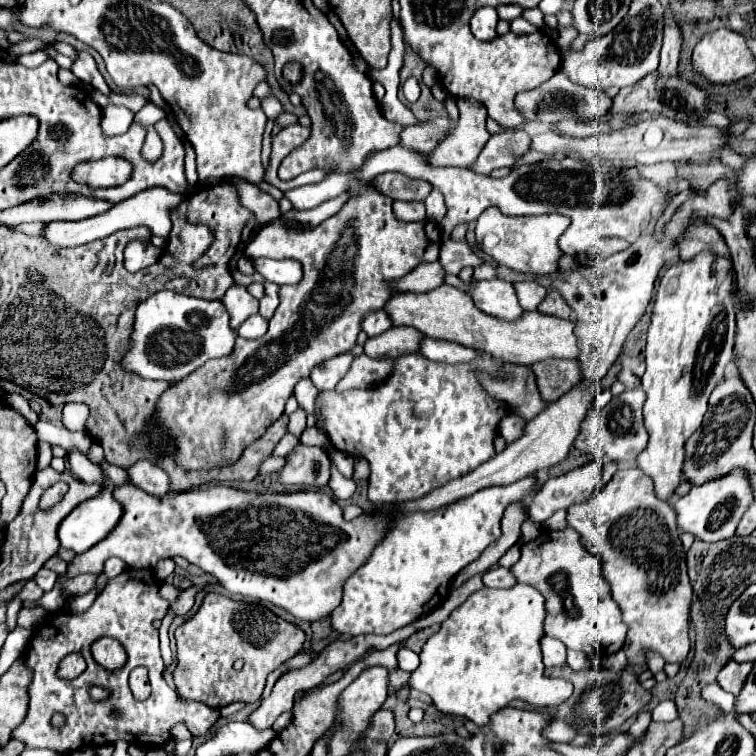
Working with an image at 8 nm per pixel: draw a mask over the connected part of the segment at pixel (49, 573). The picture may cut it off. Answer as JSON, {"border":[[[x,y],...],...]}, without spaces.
{"border":[[[41,568],[33,580],[37,582],[37,586],[39,586],[39,588],[43,588],[43,590],[47,590],[47,592],[49,592],[49,590],[53,588],[55,580],[57,580],[57,574],[55,574],[53,570],[49,570],[49,568]]]}

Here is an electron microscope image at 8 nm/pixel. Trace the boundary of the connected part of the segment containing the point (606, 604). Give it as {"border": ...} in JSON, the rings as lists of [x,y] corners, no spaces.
{"border":[[[573,528],[565,530],[543,530],[535,540],[527,542],[521,546],[521,558],[517,564],[511,566],[511,572],[515,574],[517,582],[525,582],[535,586],[543,596],[545,596],[545,608],[547,608],[547,618],[545,618],[545,634],[559,638],[567,648],[585,652],[589,658],[605,658],[621,650],[627,634],[627,626],[621,620],[621,610],[615,604],[611,596],[611,588],[607,580],[603,580],[601,572],[601,562],[597,556],[591,556],[583,546],[579,544],[579,534]]]}

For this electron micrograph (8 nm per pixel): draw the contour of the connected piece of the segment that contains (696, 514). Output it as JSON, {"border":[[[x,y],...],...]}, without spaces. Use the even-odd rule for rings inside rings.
{"border":[[[735,468],[735,472],[729,472],[719,480],[709,480],[707,484],[693,486],[685,496],[677,498],[673,504],[677,512],[679,530],[691,532],[693,536],[707,542],[717,542],[735,536],[735,528],[743,518],[743,512],[747,512],[747,506],[751,506],[751,482],[747,480],[747,472],[743,472],[741,468]]]}

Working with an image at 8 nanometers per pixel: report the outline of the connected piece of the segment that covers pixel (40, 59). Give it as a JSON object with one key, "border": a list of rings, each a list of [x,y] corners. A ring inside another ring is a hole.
{"border":[[[31,52],[31,54],[21,54],[19,56],[19,60],[17,62],[21,62],[21,64],[25,64],[25,66],[37,66],[37,64],[43,64],[47,60],[47,54],[43,54],[43,52]]]}

